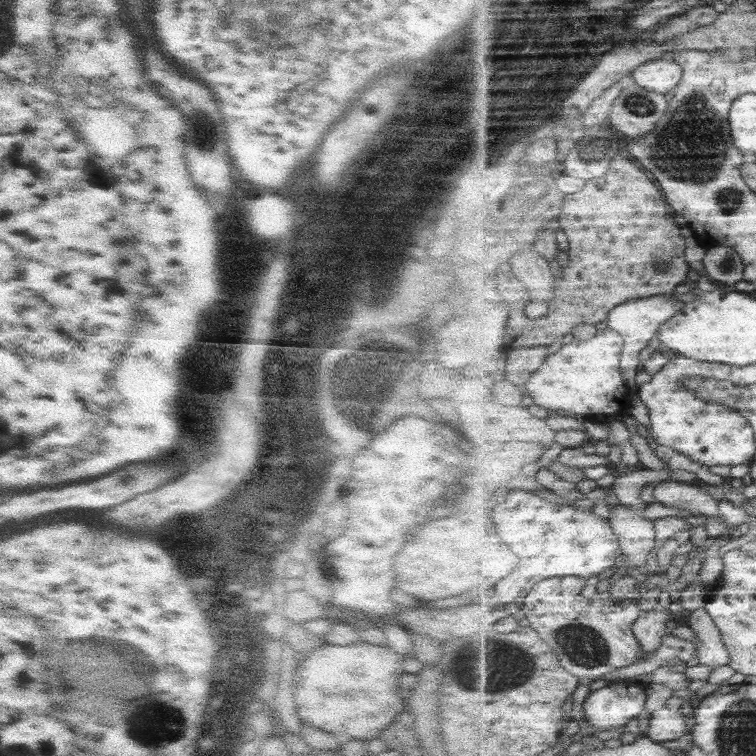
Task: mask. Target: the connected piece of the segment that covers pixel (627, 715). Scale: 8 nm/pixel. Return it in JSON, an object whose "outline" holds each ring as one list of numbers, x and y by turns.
{"outline":[[625,679,620,682,612,682,594,692,586,698,583,706,586,712,586,720,589,724,597,727,598,731,608,731,628,726,628,722,633,718,638,718,646,710,648,702,648,683,636,681,635,679]]}

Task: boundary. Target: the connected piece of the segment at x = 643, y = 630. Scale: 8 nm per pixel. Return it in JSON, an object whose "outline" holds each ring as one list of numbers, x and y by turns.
{"outline":[[662,606,659,607,643,614,634,627,636,636,644,648,646,659,652,658,652,654,662,647,664,639,669,634,666,622,676,619,670,611,658,612,664,610]]}

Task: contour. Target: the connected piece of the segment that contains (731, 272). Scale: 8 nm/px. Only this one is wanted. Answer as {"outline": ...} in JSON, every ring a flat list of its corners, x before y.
{"outline":[[729,246,709,249,704,257,704,265,709,278,720,286,722,286,722,282,738,284,738,282,746,280,744,264,742,255]]}

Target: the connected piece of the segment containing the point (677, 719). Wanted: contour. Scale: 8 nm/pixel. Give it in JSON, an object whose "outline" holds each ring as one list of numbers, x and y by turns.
{"outline":[[667,705,652,714,648,736,656,742,668,742,682,738,688,728,686,716]]}

